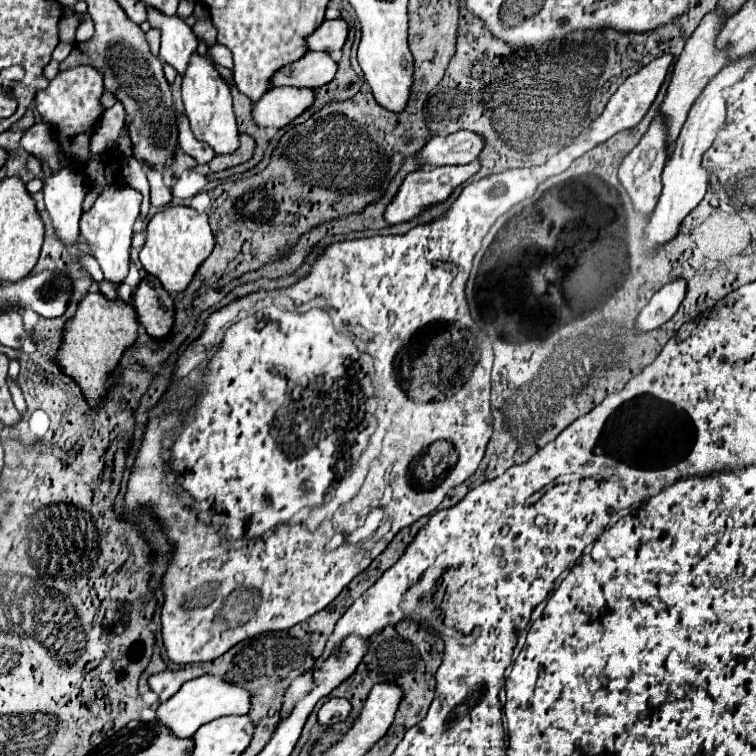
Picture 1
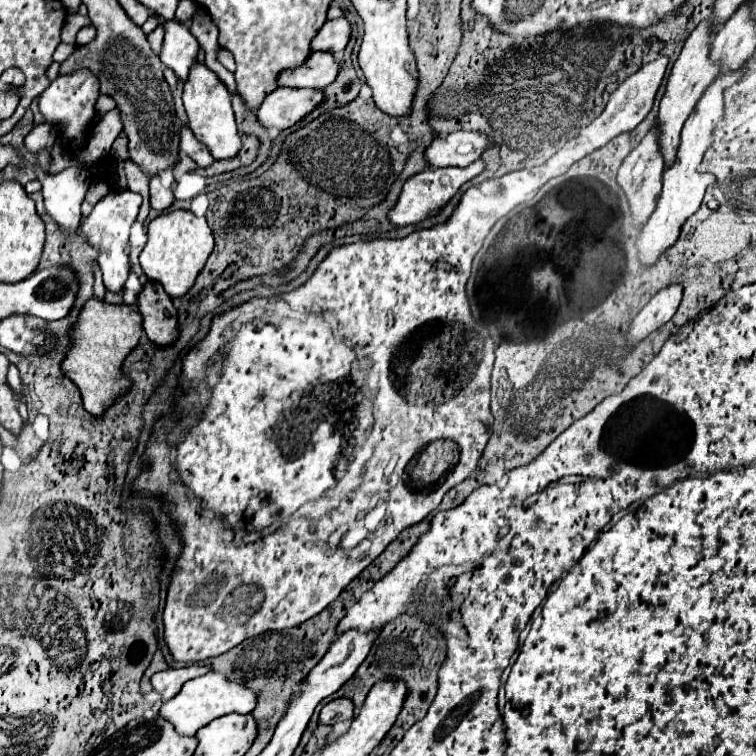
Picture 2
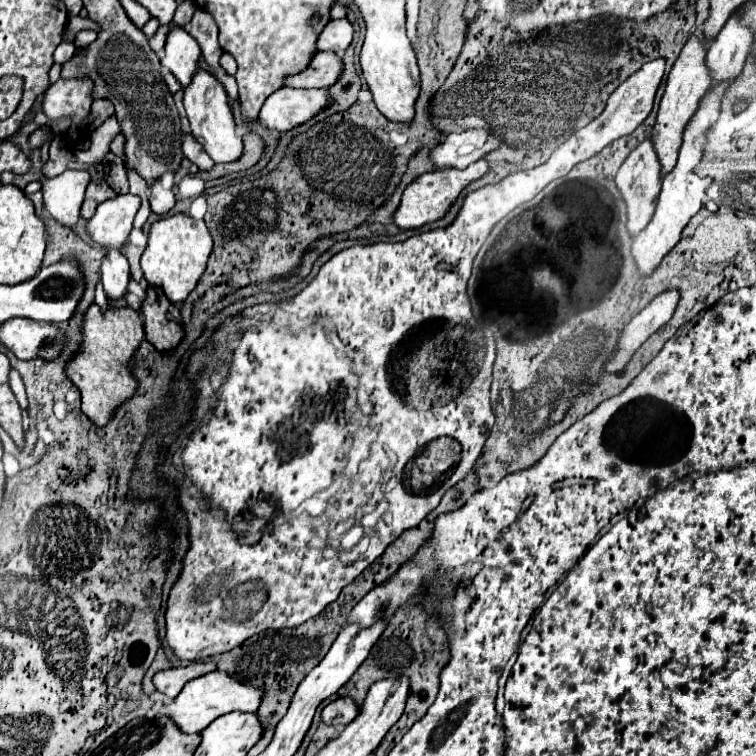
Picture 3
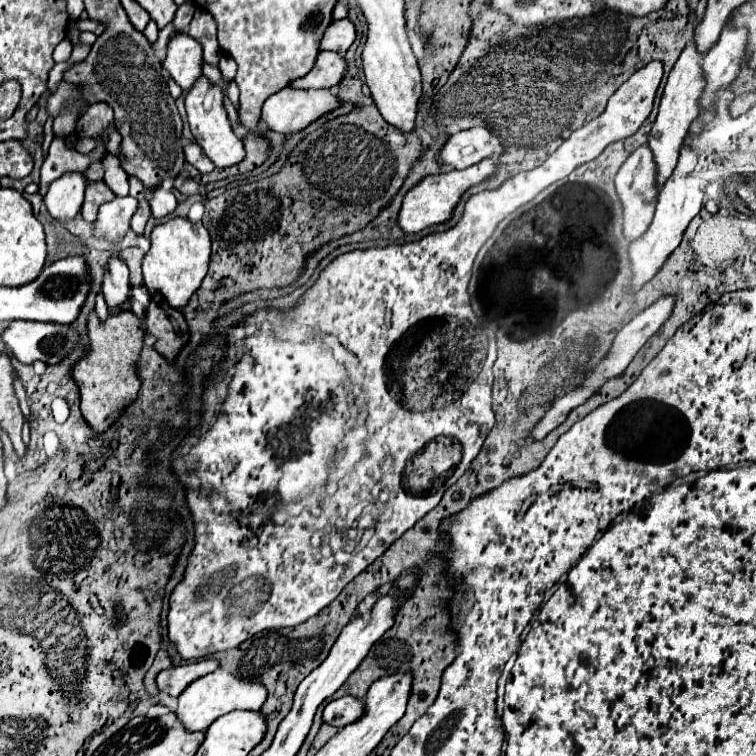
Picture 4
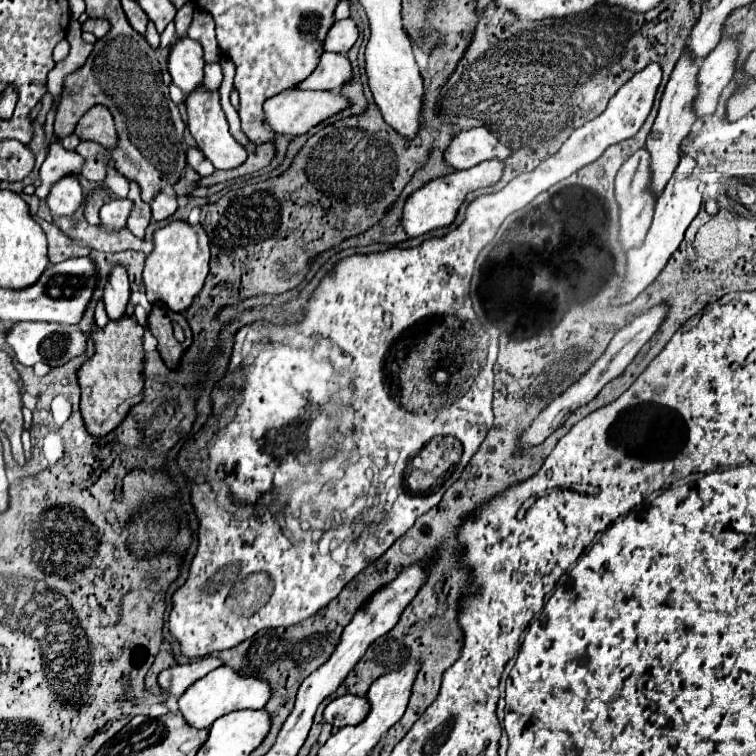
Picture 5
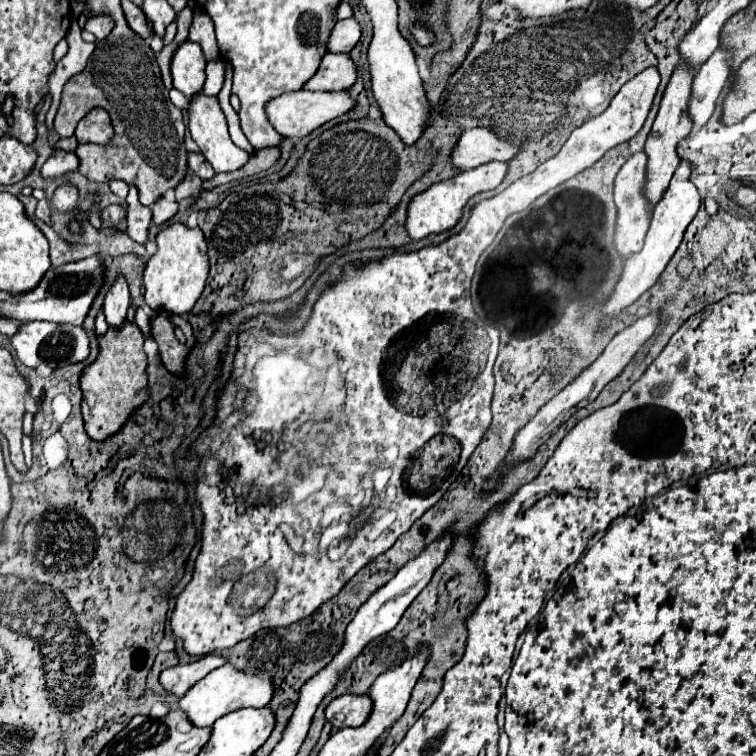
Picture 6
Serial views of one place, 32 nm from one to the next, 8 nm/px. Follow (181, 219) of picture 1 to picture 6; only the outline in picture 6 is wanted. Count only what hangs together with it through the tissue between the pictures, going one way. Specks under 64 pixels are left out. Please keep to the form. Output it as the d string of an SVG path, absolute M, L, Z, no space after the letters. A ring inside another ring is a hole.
M172 224L158 234L156 244L158 252L148 260L144 270L146 304L152 308L152 316L160 310L170 314L188 314L204 292L208 278L208 244L204 234L198 228L188 230L182 224Z

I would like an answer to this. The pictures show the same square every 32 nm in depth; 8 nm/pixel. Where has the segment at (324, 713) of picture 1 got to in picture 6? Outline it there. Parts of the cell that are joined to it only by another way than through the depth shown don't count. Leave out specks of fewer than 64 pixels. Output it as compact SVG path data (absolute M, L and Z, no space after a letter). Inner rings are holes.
M344 694L334 698L326 708L326 720L336 728L358 728L372 712L372 700L366 694Z

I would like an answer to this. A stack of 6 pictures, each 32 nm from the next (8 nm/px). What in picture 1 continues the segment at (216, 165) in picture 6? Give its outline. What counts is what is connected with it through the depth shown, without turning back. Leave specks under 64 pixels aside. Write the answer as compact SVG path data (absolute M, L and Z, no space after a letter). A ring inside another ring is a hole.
M194 54L188 70L182 78L182 100L186 108L186 116L190 120L190 128L194 136L202 142L206 142L216 156L232 154L240 146L238 140L238 128L232 112L232 96L230 96L230 86L220 78L218 70L210 64L206 56Z

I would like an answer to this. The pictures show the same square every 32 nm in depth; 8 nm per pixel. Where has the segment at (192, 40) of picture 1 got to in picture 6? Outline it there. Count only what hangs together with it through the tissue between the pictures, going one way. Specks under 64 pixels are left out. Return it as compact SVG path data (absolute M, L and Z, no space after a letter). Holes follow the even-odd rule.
M184 42L172 58L172 76L174 88L180 90L186 98L192 98L202 92L206 74L204 74L204 54L202 48L194 42Z

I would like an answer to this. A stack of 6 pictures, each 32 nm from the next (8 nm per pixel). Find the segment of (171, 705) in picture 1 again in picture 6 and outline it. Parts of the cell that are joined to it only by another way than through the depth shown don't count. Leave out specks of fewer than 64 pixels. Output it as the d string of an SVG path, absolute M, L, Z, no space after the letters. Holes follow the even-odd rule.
M224 664L218 670L210 672L198 684L194 684L186 696L180 700L180 708L188 714L196 726L212 726L220 716L230 714L240 708L264 708L274 696L274 684L270 672L244 672L236 670L232 664Z

